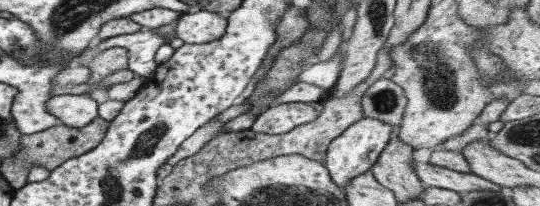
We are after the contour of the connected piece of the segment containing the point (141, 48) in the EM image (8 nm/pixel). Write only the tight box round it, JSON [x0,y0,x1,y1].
[68,29,170,79]

